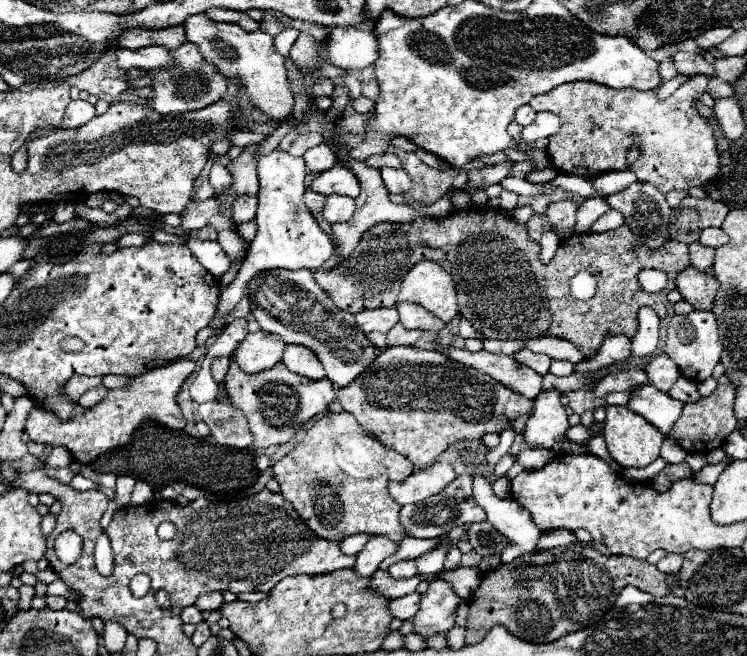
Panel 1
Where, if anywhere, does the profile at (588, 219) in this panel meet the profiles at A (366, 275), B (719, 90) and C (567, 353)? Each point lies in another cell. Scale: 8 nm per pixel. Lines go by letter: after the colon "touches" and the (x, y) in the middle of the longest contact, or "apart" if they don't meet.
A: touches (582, 233)
B: apart
C: apart

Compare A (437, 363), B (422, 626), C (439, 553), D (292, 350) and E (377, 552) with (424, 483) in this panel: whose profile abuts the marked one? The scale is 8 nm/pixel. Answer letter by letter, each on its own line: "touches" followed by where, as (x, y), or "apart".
A: touches (427, 466)
B: apart
C: apart
D: apart
E: apart

